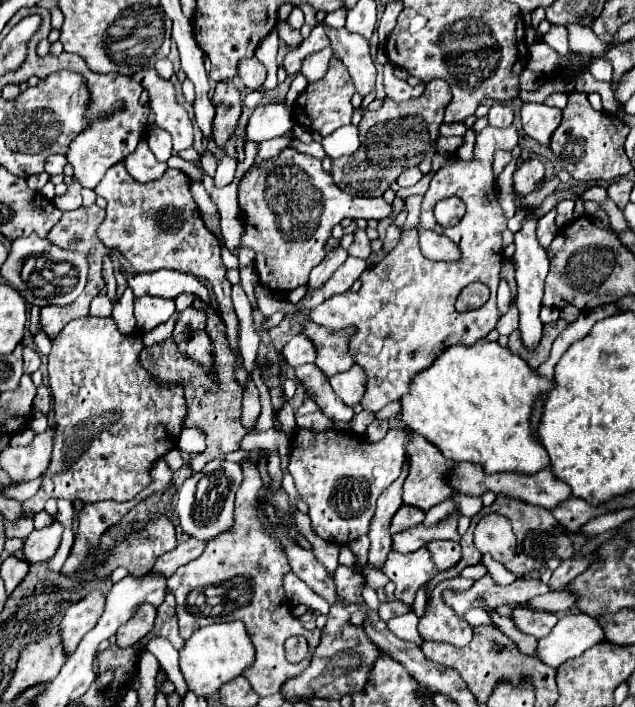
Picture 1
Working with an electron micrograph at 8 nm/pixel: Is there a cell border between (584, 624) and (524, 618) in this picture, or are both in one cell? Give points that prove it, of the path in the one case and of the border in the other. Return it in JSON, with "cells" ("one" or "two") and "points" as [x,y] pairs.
{"cells":"two","points":[[538,640],[543,639],[543,637],[547,637],[547,635],[551,633],[553,627],[555,627],[555,625],[559,622],[560,615]]}

